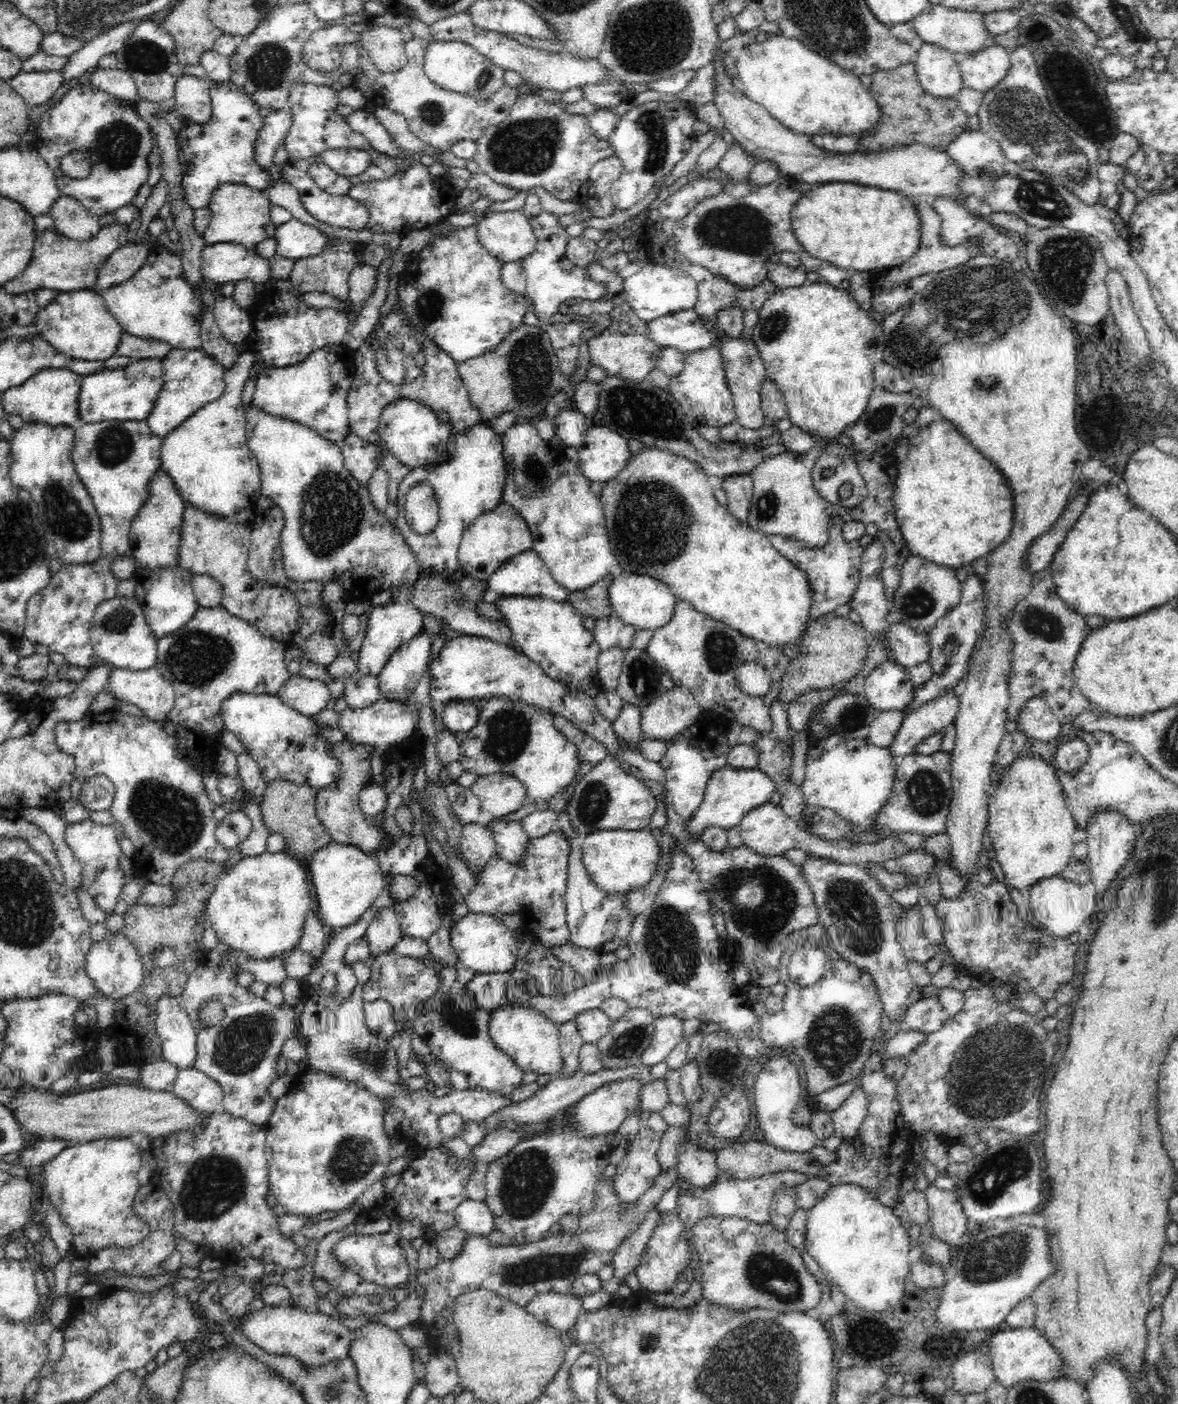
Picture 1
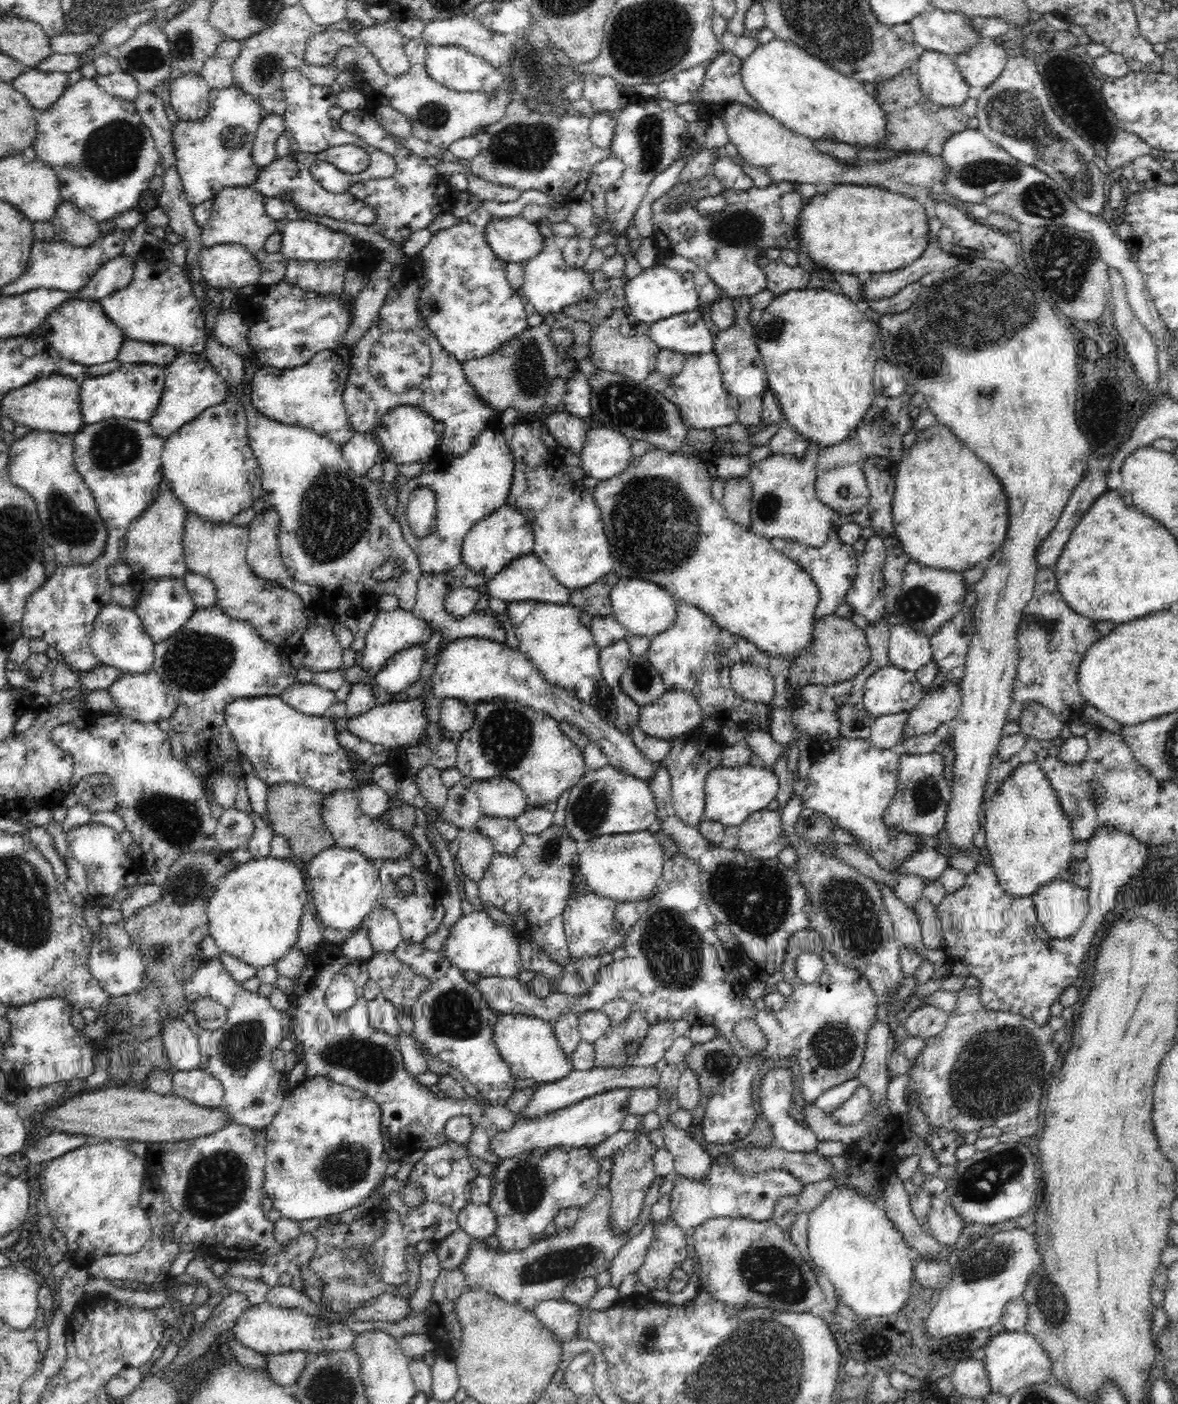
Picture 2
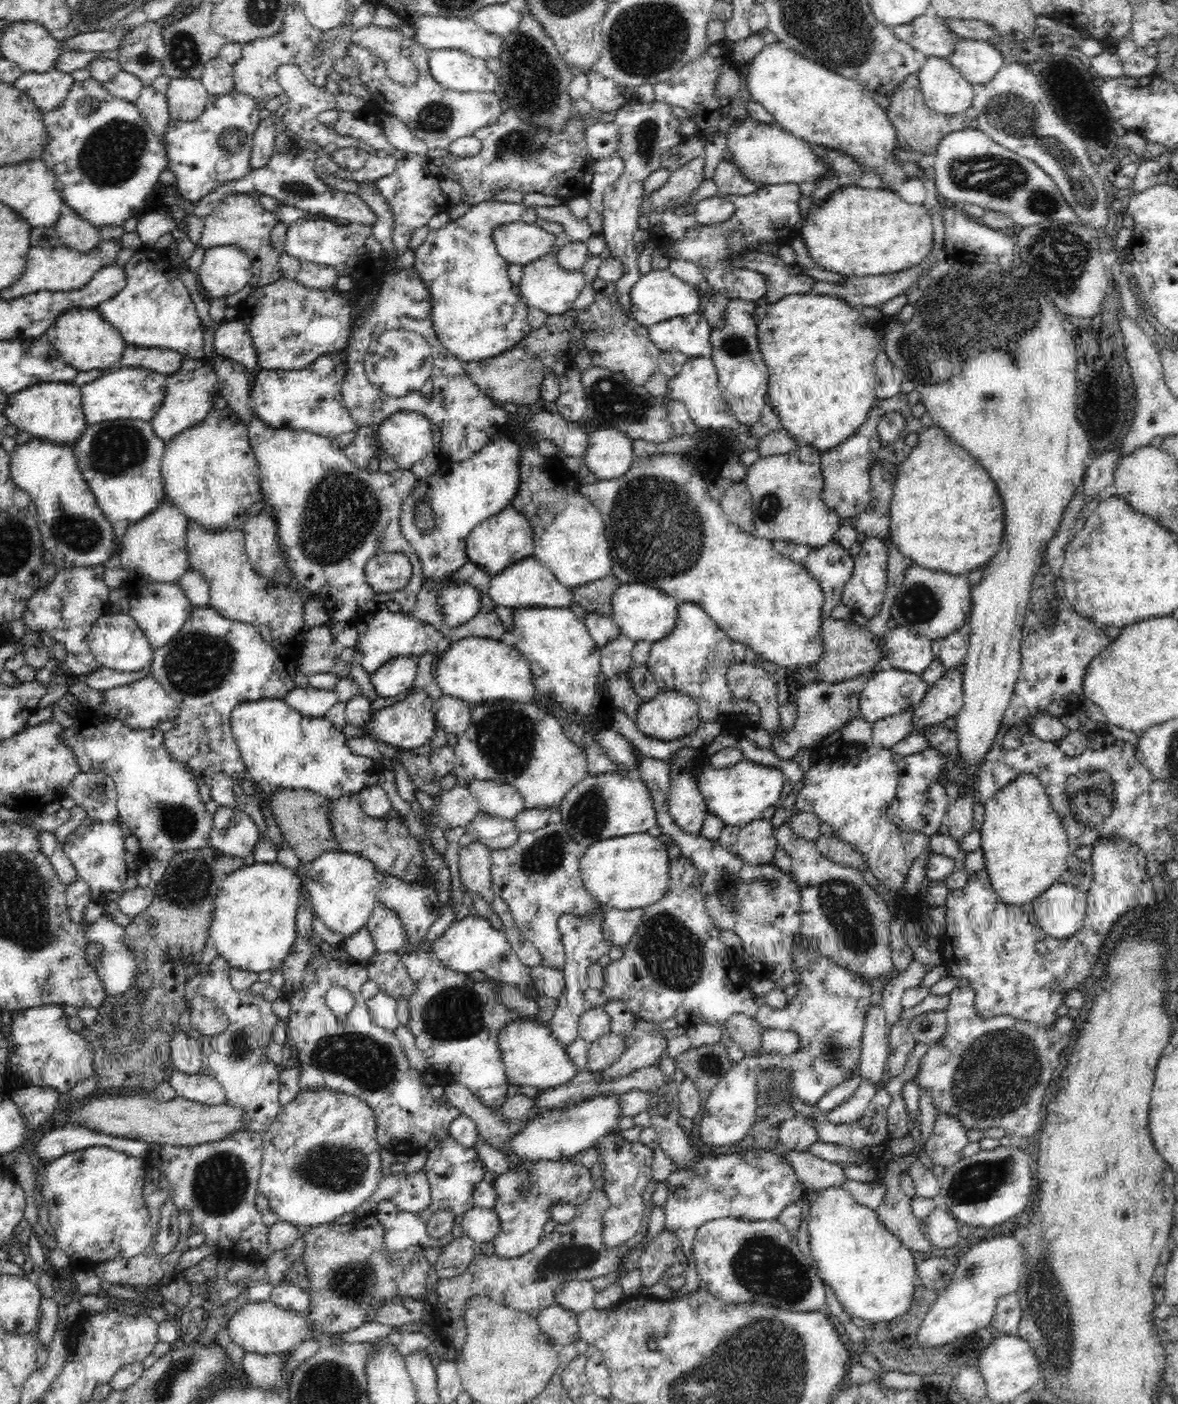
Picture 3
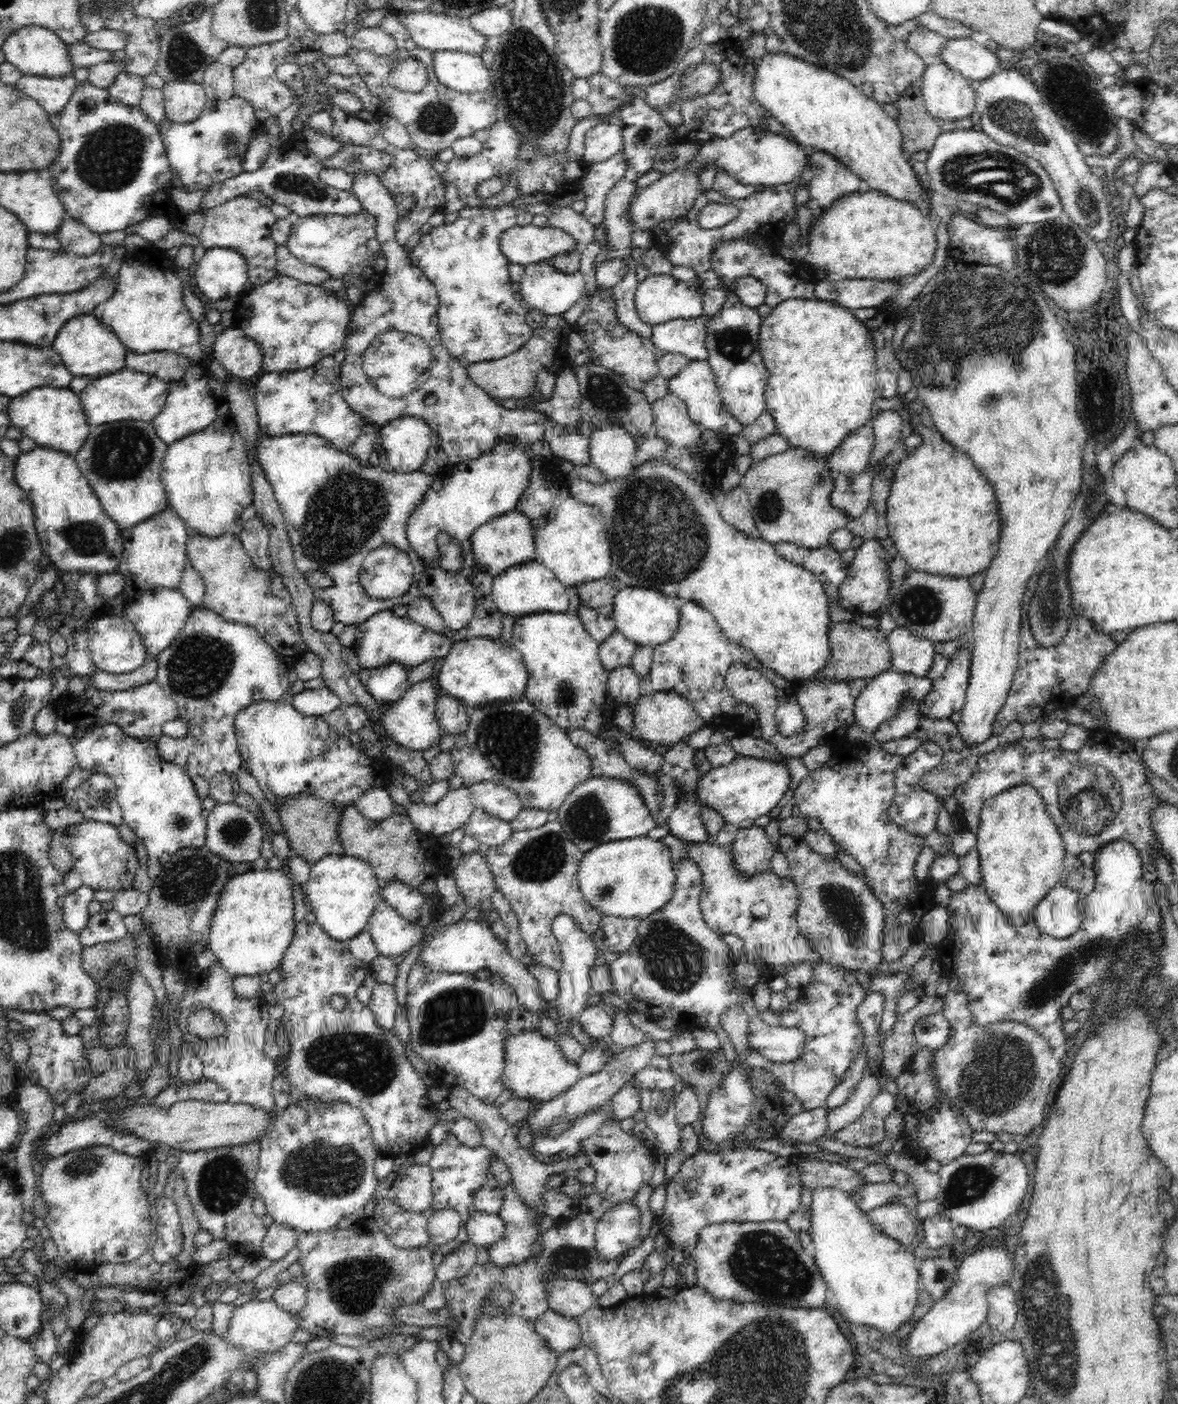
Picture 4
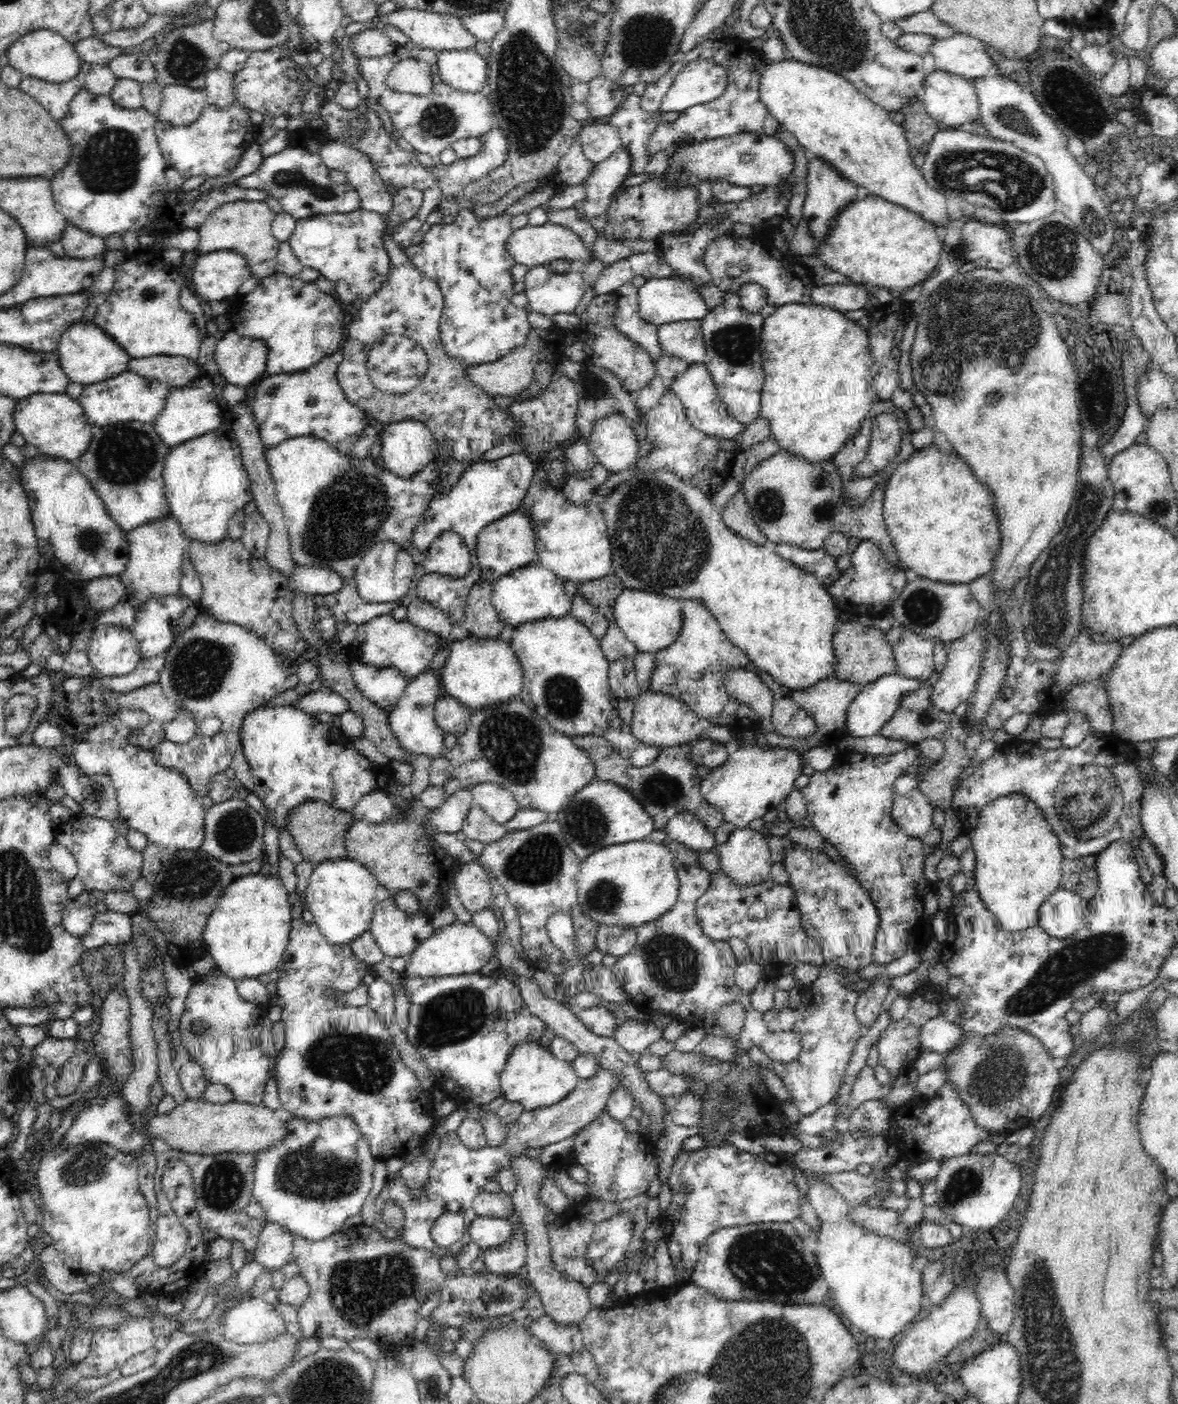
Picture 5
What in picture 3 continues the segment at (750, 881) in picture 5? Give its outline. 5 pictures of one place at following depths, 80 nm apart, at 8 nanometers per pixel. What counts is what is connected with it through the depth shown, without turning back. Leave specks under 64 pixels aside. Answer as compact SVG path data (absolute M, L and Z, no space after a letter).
M758 817L739 831L732 850L744 864L770 864L779 848L775 832L771 820Z

